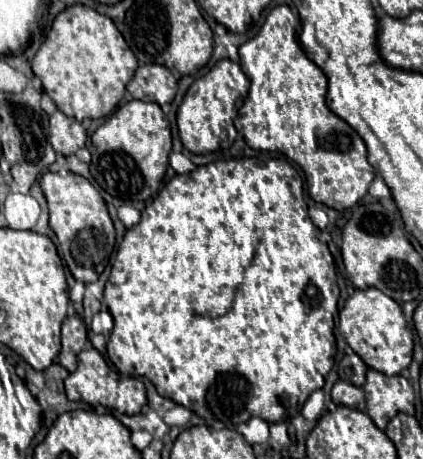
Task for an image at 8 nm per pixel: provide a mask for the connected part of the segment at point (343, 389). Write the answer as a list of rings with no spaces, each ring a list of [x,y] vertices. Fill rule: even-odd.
[[[337,381],[331,389],[331,399],[335,405],[345,405],[353,407],[359,411],[365,411],[365,395],[359,387],[347,383],[347,381]]]

